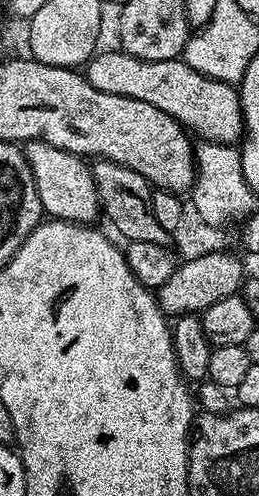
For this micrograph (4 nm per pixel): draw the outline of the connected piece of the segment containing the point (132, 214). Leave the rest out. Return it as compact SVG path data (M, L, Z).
M101 159L93 162L94 182L98 192L98 204L104 217L114 224L114 229L127 242L156 243L169 246L172 233L160 227L160 222L153 214L153 195L155 190L150 181L140 175L140 171L132 171L132 167L124 167L115 161Z

